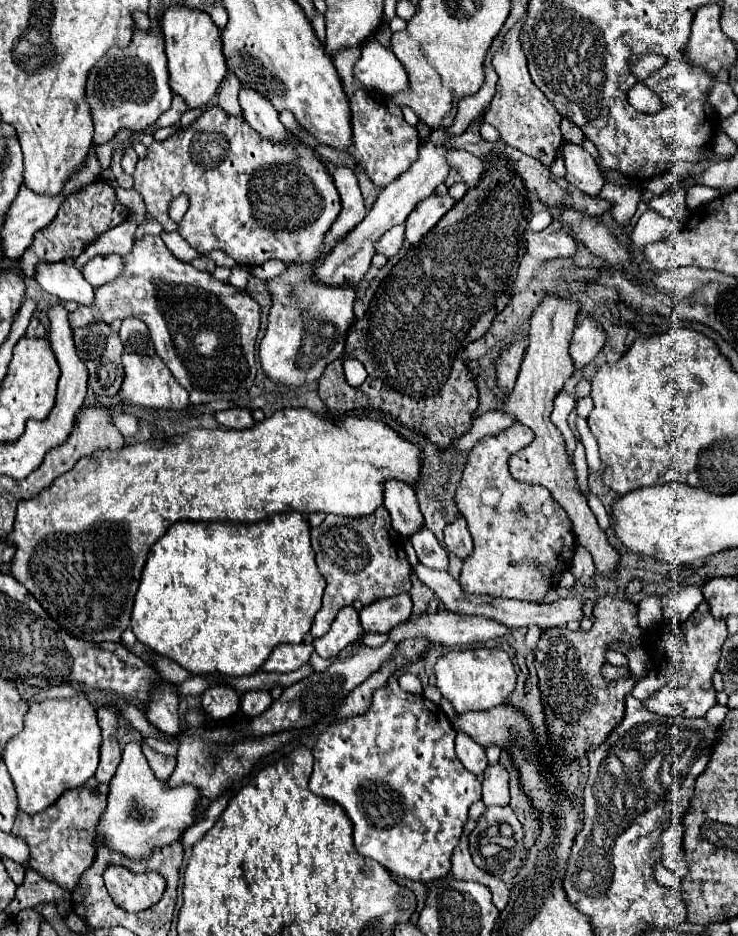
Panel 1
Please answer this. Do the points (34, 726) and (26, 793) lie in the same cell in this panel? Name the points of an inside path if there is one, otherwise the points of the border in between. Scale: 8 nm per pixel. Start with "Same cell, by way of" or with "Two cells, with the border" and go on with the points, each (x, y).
Same cell, by way of (30, 790)

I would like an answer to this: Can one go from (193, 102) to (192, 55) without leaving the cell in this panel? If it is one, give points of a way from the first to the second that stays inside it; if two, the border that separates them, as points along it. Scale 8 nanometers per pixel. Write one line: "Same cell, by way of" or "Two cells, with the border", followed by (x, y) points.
Same cell, by way of (191, 79)

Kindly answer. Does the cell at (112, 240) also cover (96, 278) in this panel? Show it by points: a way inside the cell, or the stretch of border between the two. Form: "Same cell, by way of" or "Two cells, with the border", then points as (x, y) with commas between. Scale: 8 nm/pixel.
Two cells, with the border (82, 270), (85, 266), (85, 263), (87, 263), (89, 259), (92, 259), (97, 255), (115, 254), (120, 255), (123, 258)

